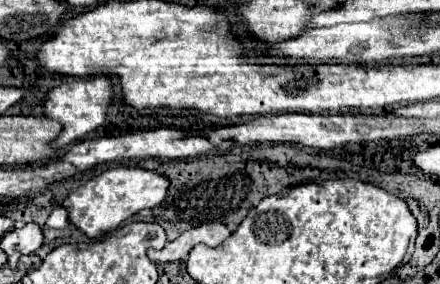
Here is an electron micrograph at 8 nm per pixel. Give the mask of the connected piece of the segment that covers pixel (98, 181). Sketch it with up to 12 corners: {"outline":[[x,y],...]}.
{"outline":[[114,168],[70,192],[62,206],[88,238],[160,206],[170,180]]}

